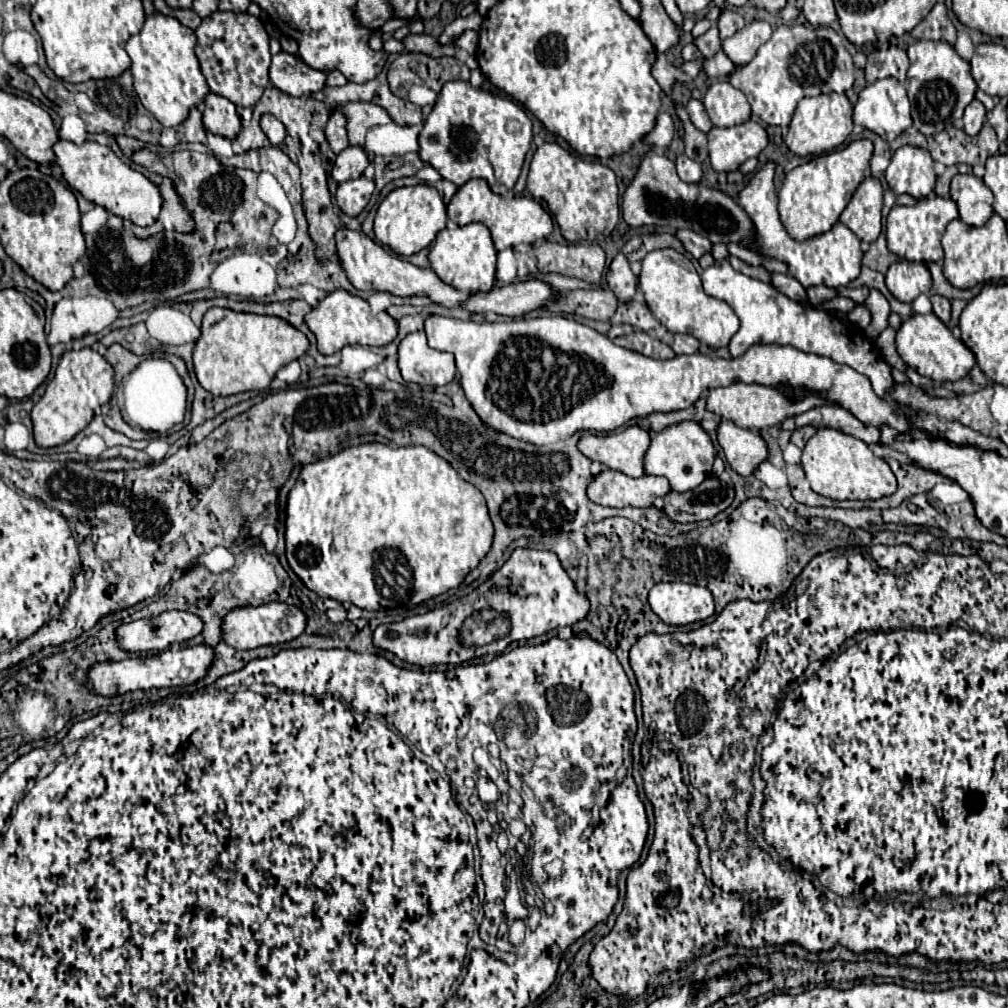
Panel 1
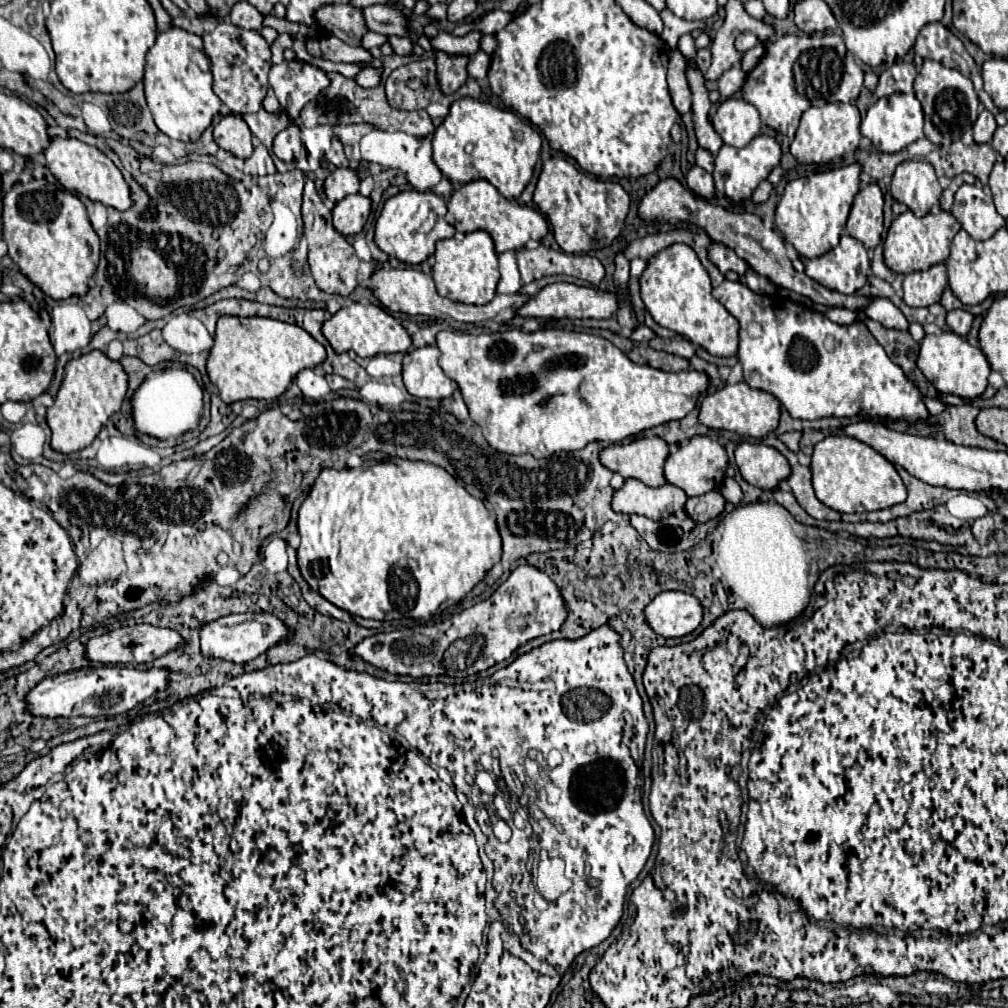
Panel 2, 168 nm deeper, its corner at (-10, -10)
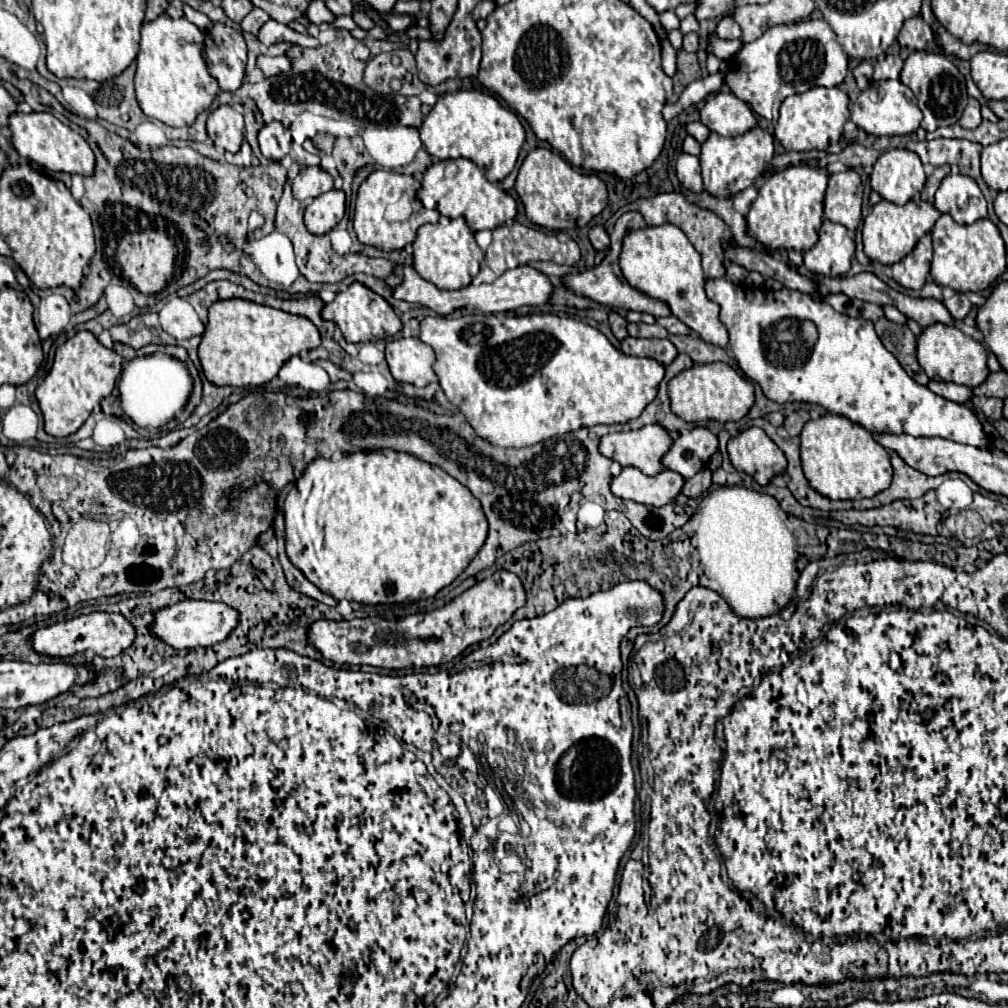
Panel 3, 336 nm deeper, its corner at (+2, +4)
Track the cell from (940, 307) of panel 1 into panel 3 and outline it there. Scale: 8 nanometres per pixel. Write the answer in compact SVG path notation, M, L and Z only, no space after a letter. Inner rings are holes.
M955 292L951 298L943 300L943 306L949 310L949 314L953 316L955 322L961 322L967 316L967 312L971 310L969 298L965 294L959 294L959 292Z

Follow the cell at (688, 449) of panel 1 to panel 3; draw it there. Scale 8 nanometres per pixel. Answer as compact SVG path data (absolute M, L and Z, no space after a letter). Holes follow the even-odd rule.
M697 426L693 430L685 430L679 434L667 454L661 458L661 464L673 472L679 472L685 480L703 470L709 458L717 452L717 436Z

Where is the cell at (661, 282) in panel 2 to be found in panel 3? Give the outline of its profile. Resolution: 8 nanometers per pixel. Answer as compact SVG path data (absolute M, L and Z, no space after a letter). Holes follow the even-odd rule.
M673 224L647 226L629 232L623 238L623 250L619 256L619 266L623 270L625 280L639 292L649 298L663 300L675 318L687 324L693 332L701 336L701 340L725 348L729 338L727 330L719 320L719 304L711 302L705 294L705 278L701 270L701 256L681 232L681 228Z

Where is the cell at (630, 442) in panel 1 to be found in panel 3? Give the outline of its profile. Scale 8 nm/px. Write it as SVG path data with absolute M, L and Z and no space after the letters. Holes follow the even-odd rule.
M659 424L643 426L639 430L605 434L599 444L599 452L621 466L635 466L647 476L655 476L663 470L661 456L669 450L671 438Z

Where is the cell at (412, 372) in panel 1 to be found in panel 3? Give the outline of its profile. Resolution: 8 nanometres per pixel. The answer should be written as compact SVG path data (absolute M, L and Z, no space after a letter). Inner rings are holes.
M399 338L387 342L385 356L391 374L397 382L409 382L415 386L427 386L437 380L433 372L435 354L421 338Z

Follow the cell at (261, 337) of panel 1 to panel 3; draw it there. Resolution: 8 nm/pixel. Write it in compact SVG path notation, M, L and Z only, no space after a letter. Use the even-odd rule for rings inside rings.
M217 300L209 308L209 322L199 344L205 378L215 386L261 386L277 376L279 368L301 352L321 344L319 330L307 318L249 300Z

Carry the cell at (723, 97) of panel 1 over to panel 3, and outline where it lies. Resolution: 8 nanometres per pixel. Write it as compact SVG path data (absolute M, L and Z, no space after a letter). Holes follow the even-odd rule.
M731 92L709 96L701 108L701 122L721 136L737 136L757 124L753 110Z

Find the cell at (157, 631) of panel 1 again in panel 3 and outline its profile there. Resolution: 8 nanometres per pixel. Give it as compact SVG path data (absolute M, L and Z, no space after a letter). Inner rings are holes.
M93 612L93 614L87 614L87 616L77 616L73 620L37 630L35 636L33 636L33 648L39 654L59 656L59 658L67 658L67 656L73 656L73 654L83 654L85 650L91 648L91 650L95 650L95 654L111 658L111 656L121 654L129 646L133 646L135 636L137 636L135 626L123 614Z

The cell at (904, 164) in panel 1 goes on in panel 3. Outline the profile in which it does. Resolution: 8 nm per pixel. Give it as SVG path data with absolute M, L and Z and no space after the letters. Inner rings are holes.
M891 148L879 156L871 174L871 188L893 204L907 204L925 186L919 156L911 150Z

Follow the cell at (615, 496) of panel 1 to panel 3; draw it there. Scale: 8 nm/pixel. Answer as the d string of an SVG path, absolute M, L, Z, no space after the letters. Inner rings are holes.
M625 466L619 476L611 480L611 492L633 502L663 506L671 502L685 484L685 478L673 470L663 470L657 476L647 476L633 466Z

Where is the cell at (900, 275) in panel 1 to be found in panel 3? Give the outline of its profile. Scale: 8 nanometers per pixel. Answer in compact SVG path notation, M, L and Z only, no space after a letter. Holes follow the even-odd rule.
M925 234L925 238L921 238L921 242L915 246L911 254L907 254L901 262L895 262L891 266L893 280L907 290L921 290L927 280L931 260L933 260L931 234Z

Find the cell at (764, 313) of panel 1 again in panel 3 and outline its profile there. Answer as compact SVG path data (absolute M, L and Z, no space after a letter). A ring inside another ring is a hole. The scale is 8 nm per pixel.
M711 278L705 282L705 292L707 292L707 298L717 302L721 306L721 322L725 324L727 332L729 332L729 346L731 346L731 352L739 364L739 368L745 372L745 376L749 376L751 380L755 380L761 388L763 388L763 394L773 400L773 402L779 402L779 404L785 404L785 402L809 402L809 404L819 404L823 408L827 408L831 414L839 414L839 416L847 416L849 420L865 426L869 432L891 432L891 434L901 434L901 432L907 432L911 436L941 436L941 438L947 438L947 440L953 440L953 442L961 442L961 444L971 444L971 446L979 446L979 448L993 448L993 442L985 436L977 416L963 404L957 404L957 402L951 402L951 400L945 400L937 394L933 394L929 388L925 386L919 386L913 378L907 376L907 372L901 368L901 364L897 362L897 358L881 344L879 336L875 334L873 330L873 322L871 320L863 320L863 318L851 318L847 314L841 314L841 312L835 312L833 306L821 302L813 302L807 294L803 292L797 292L797 290L757 290L757 288L747 288L743 284L735 284L727 278ZM805 320L811 320L815 326L817 326L817 332L819 332L819 338L813 346L807 346L805 340L803 340L803 334L801 334L801 324Z

